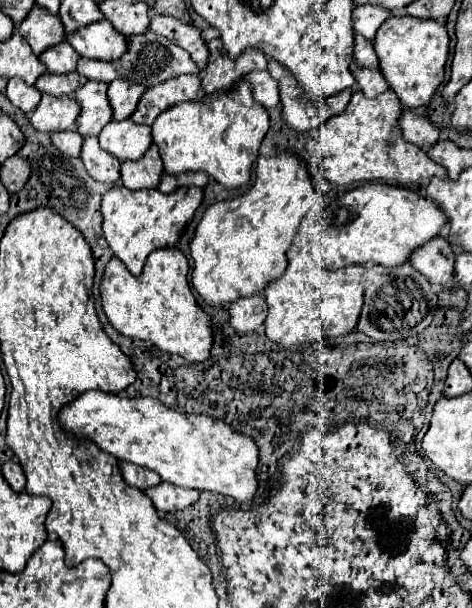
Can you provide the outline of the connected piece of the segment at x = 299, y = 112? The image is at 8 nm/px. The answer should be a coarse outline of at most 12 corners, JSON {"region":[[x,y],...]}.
{"region":[[269,61],[277,79],[283,117],[295,131],[313,131],[343,111],[345,89],[311,99],[291,71]]}

